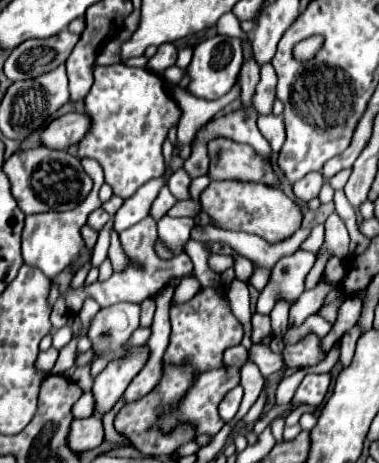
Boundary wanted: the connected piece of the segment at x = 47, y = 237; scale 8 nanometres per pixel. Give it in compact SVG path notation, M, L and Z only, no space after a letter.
M82 159L82 167L90 175L94 185L92 185L90 195L76 209L64 212L48 211L38 213L38 215L28 215L25 218L22 230L22 255L24 255L24 261L30 263L30 265L36 265L38 269L42 269L42 273L46 273L48 279L62 273L62 269L66 269L66 265L70 265L70 261L74 261L74 257L78 257L82 253L84 239L80 235L80 229L86 225L88 215L102 205L100 199L98 199L98 191L104 185L102 167L94 159Z

